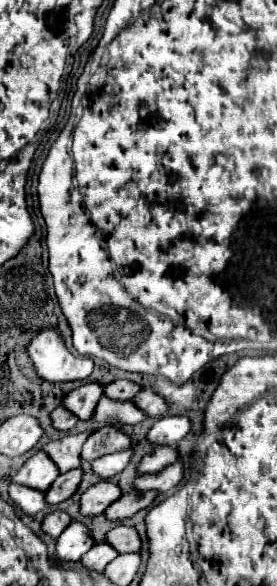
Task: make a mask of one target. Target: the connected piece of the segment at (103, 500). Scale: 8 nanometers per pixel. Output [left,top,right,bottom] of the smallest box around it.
[80,481,122,515]

